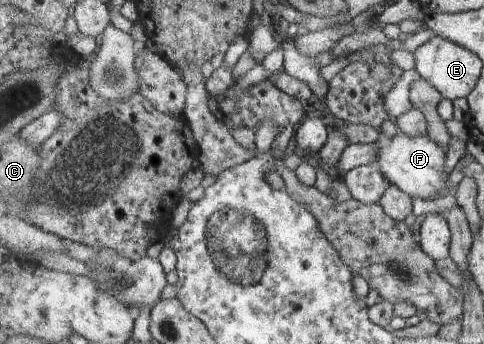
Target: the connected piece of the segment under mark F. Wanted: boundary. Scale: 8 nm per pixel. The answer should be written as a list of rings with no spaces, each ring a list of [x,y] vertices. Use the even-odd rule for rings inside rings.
[[[381,133],[375,143],[375,149],[377,149],[375,163],[379,166],[381,173],[388,176],[391,184],[415,199],[417,197],[429,199],[434,195],[441,195],[447,189],[447,181],[449,181],[449,173],[445,171],[447,153],[437,141],[433,141],[428,135],[411,137],[402,133],[387,136]]]

